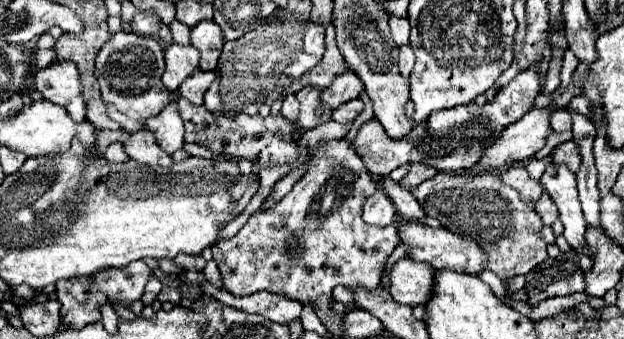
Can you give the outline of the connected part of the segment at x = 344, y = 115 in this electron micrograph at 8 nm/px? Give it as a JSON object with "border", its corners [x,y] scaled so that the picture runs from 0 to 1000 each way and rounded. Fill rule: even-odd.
{"border":[[[571,289],[571,295],[561,295],[561,301],[554,301],[551,313],[545,313],[545,319],[538,319],[535,330],[532,330],[532,354],[538,354],[538,360],[545,360],[545,366],[561,366],[577,330],[580,330],[580,295],[577,289]]]}

